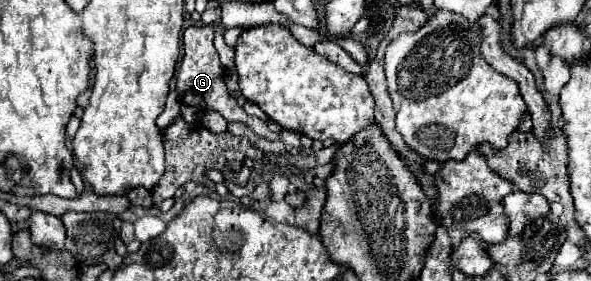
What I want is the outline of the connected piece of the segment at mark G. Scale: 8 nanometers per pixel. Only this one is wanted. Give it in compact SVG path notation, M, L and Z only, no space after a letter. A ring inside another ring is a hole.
M190 26L182 34L183 62L181 62L181 70L177 76L177 96L183 104L189 106L197 106L203 110L215 110L219 112L227 122L243 122L247 124L257 136L263 136L267 140L279 140L279 134L271 132L267 122L257 118L257 116L249 116L229 94L227 94L227 86L223 80L223 68L217 56L217 50L213 46L213 30L210 26Z

